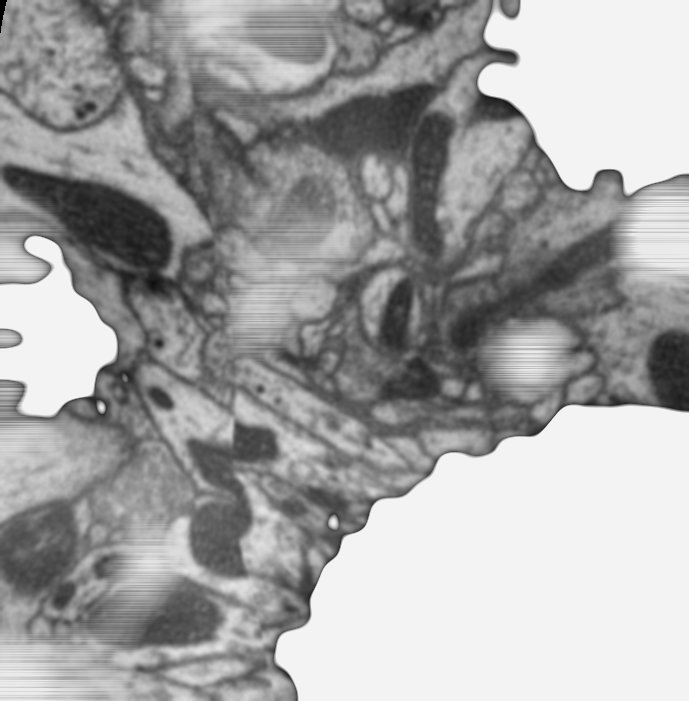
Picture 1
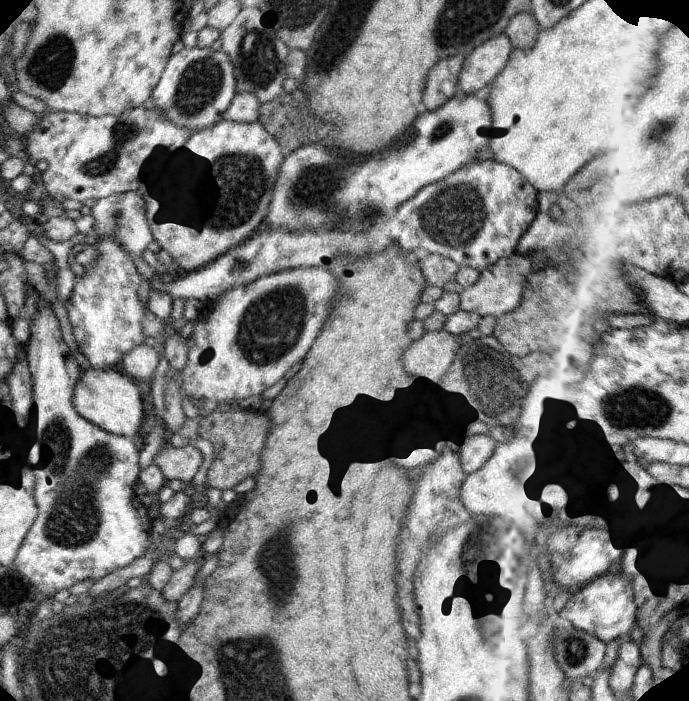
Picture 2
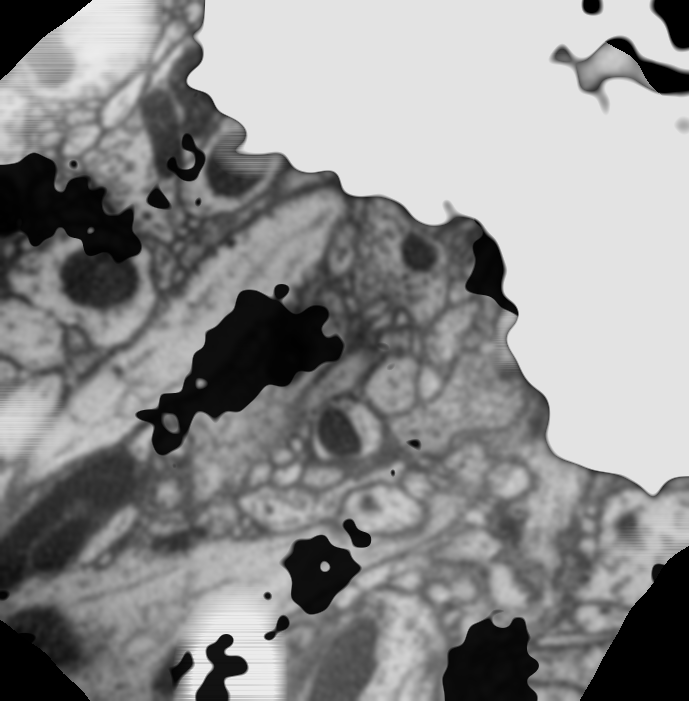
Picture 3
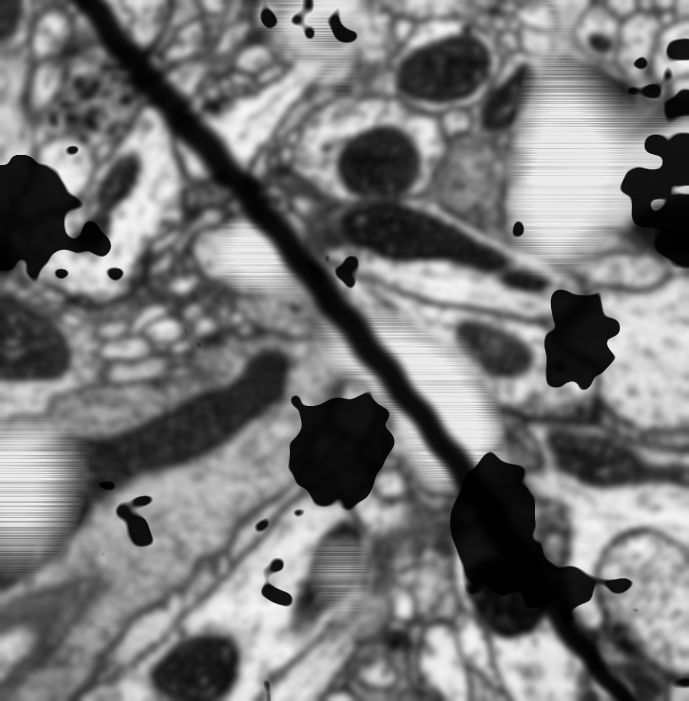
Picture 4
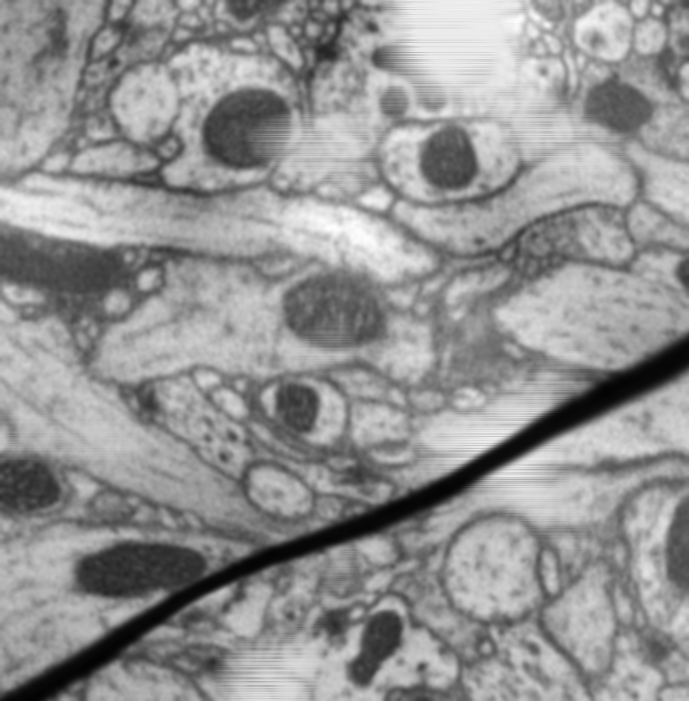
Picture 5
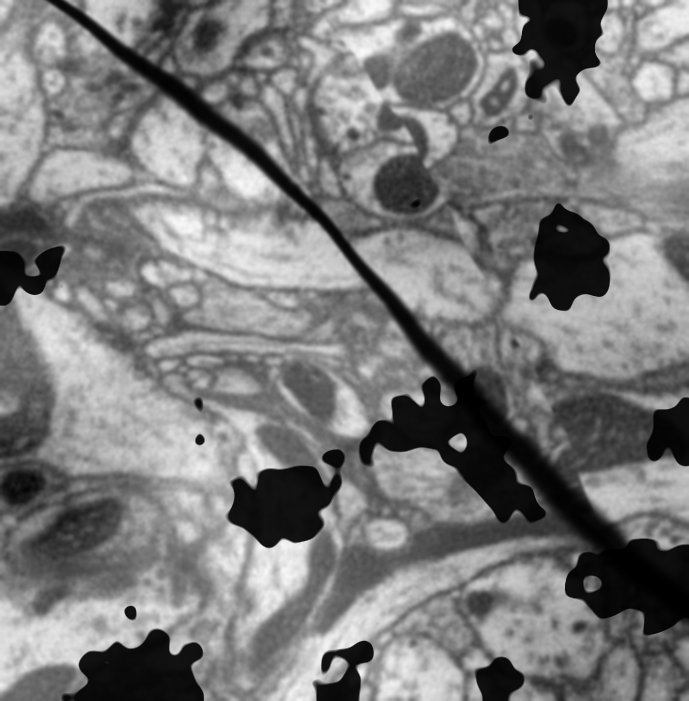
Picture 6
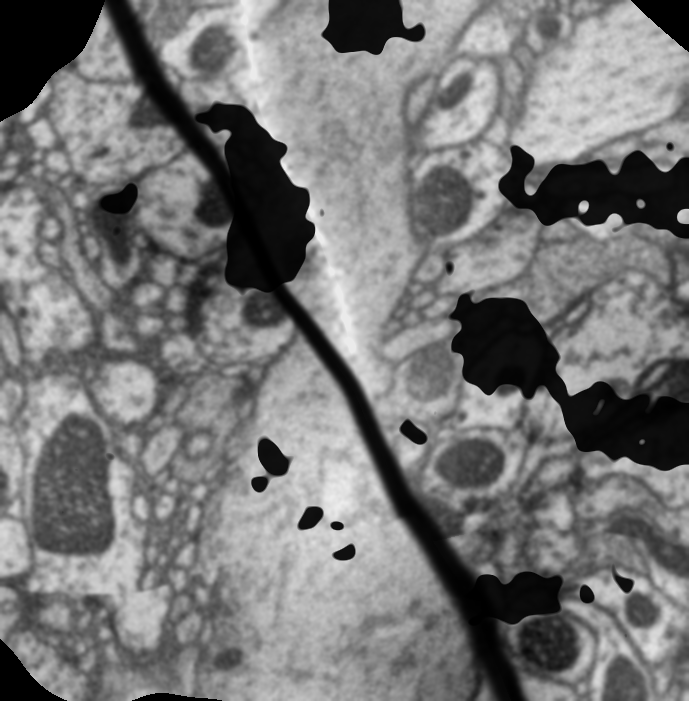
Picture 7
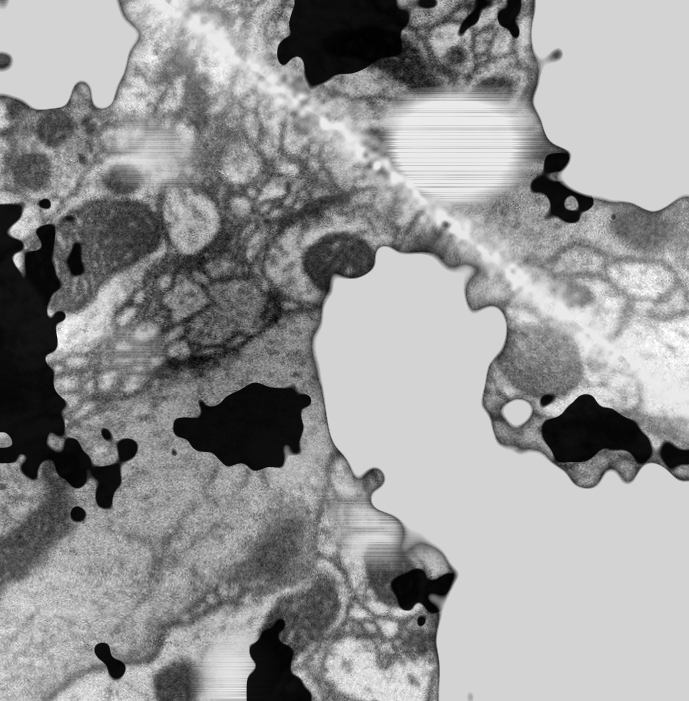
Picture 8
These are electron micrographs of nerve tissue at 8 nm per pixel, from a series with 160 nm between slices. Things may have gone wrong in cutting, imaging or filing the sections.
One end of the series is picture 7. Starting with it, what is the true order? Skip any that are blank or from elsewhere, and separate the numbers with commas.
7, 8, 2, 4, 1, 6, 3, 5

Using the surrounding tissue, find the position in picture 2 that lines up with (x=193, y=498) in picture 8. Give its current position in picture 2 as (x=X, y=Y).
(x=337, y=596)

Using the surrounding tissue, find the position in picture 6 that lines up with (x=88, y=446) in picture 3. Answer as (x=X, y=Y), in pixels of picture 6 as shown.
(x=124, y=226)

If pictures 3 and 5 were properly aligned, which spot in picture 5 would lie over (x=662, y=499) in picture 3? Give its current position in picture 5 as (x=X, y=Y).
(x=422, y=637)

